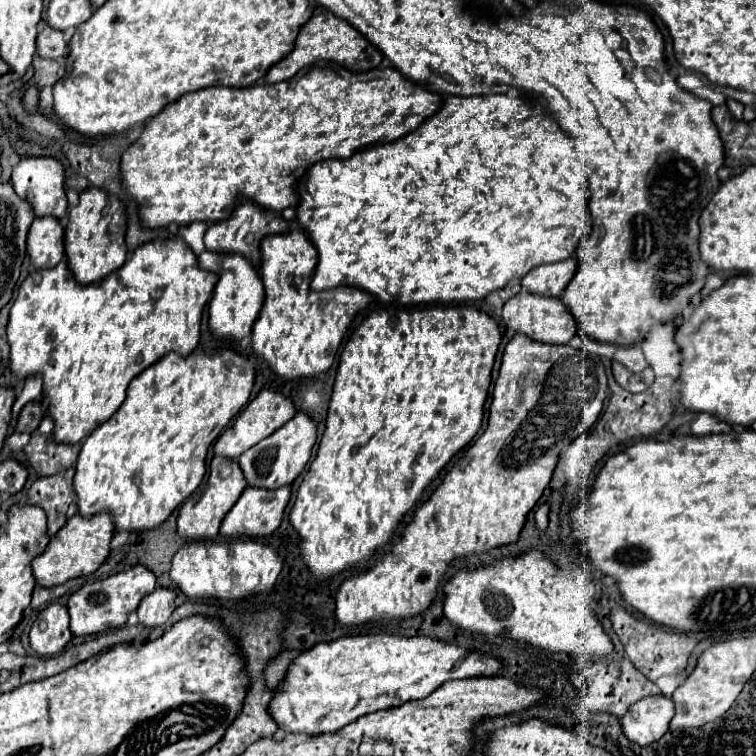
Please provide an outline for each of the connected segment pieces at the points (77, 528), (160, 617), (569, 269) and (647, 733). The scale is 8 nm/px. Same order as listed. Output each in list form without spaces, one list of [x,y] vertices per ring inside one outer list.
[[[99,512],[91,518],[75,514],[73,518],[67,520],[67,526],[63,526],[63,530],[59,530],[59,534],[51,538],[45,552],[33,560],[33,574],[37,584],[51,588],[67,582],[69,578],[87,576],[95,572],[109,556],[113,536],[115,536],[115,526],[113,526],[113,516],[109,512]]]
[[[155,588],[151,594],[147,594],[141,600],[141,604],[137,608],[139,624],[149,626],[149,628],[163,626],[177,606],[175,600],[177,600],[175,588]]]
[[[573,258],[553,264],[541,264],[533,268],[527,276],[523,276],[521,284],[529,292],[541,296],[561,296],[563,288],[571,282],[575,270],[577,270],[577,262]]]
[[[643,698],[621,718],[621,730],[631,744],[649,746],[667,732],[673,714],[675,706],[671,698]]]

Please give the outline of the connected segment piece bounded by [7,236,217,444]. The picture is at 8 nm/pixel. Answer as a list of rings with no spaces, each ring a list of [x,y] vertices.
[[[177,236],[139,246],[129,262],[95,284],[86,286],[77,282],[65,258],[53,268],[33,270],[23,280],[7,324],[10,368],[17,378],[43,376],[45,398],[51,400],[49,416],[55,420],[53,436],[57,442],[73,444],[87,438],[119,410],[129,382],[167,352],[173,350],[185,356],[193,352],[201,338],[205,302],[217,284],[215,276],[217,274],[199,268],[195,252]]]

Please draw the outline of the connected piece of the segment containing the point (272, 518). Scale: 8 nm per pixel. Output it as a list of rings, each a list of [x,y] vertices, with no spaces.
[[[291,486],[279,490],[245,488],[221,524],[223,538],[263,538],[275,532],[291,498]]]

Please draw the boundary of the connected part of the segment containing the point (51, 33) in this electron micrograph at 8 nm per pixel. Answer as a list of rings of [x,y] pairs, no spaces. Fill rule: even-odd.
[[[45,26],[39,32],[37,54],[41,58],[59,58],[59,56],[67,56],[67,52],[69,52],[69,44],[67,44],[63,32],[59,32],[51,26]]]

